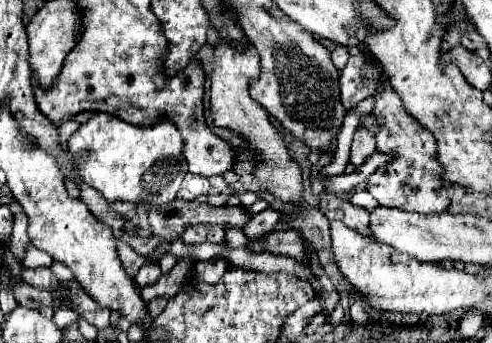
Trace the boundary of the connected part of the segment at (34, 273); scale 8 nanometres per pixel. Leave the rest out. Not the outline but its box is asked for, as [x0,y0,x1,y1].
[21,268,59,288]

